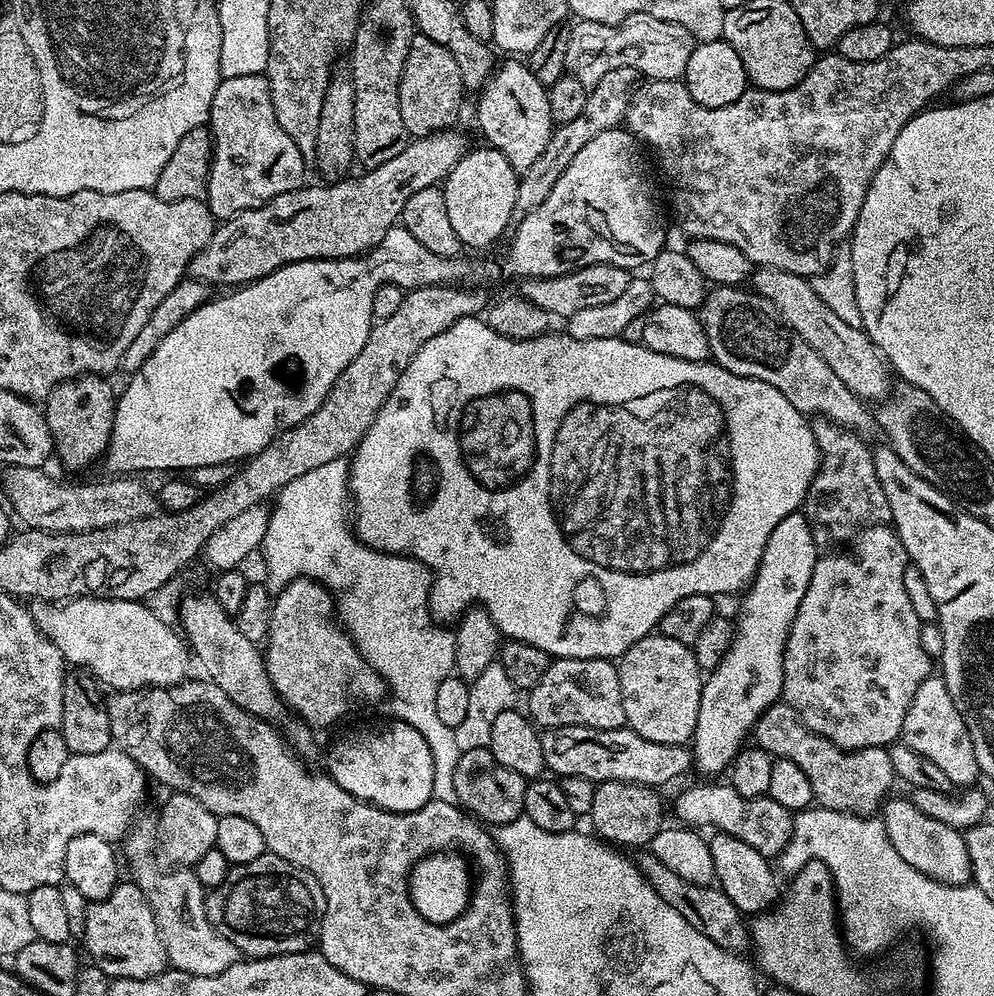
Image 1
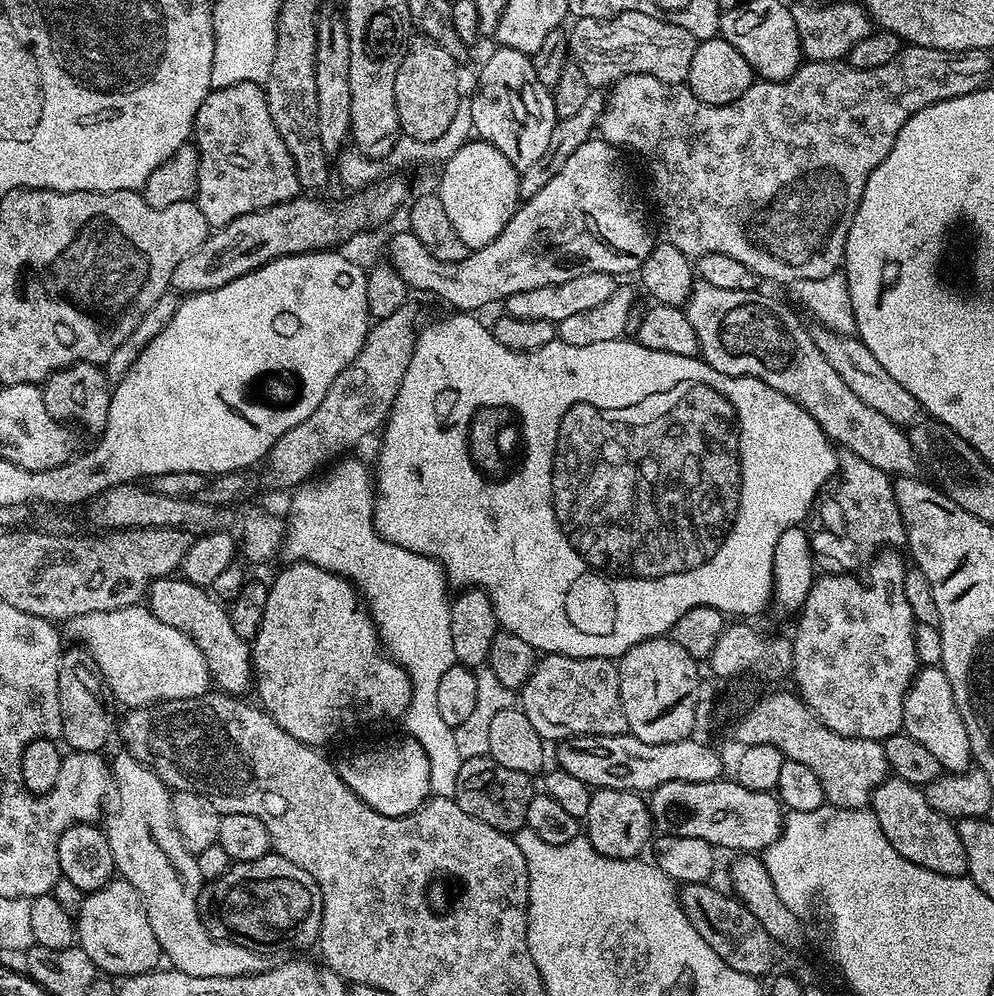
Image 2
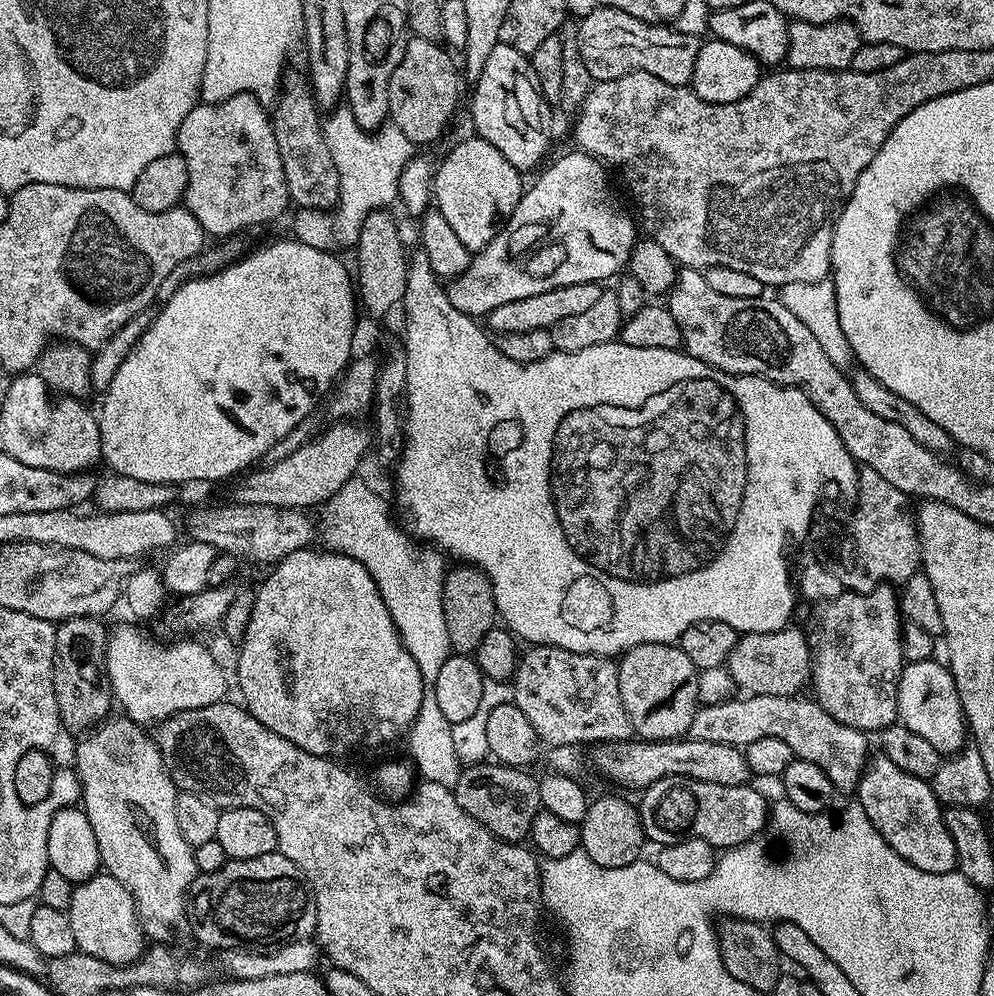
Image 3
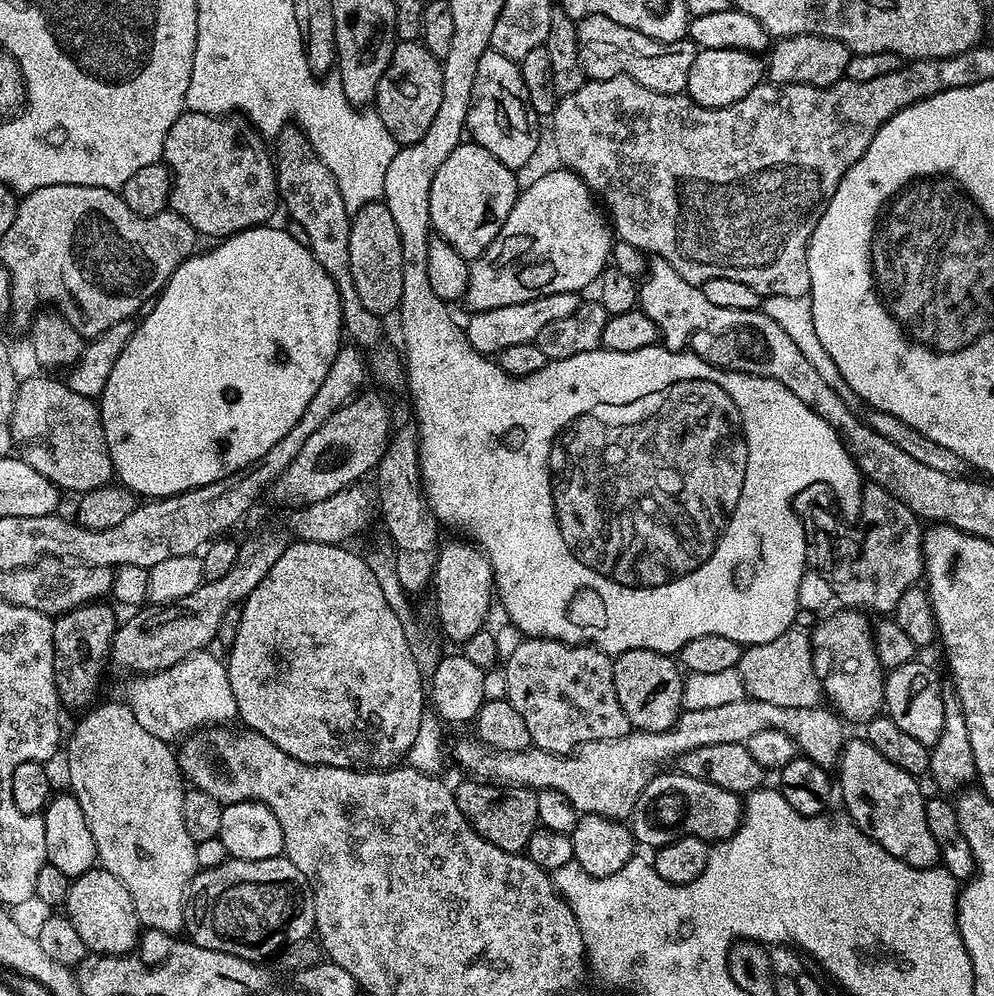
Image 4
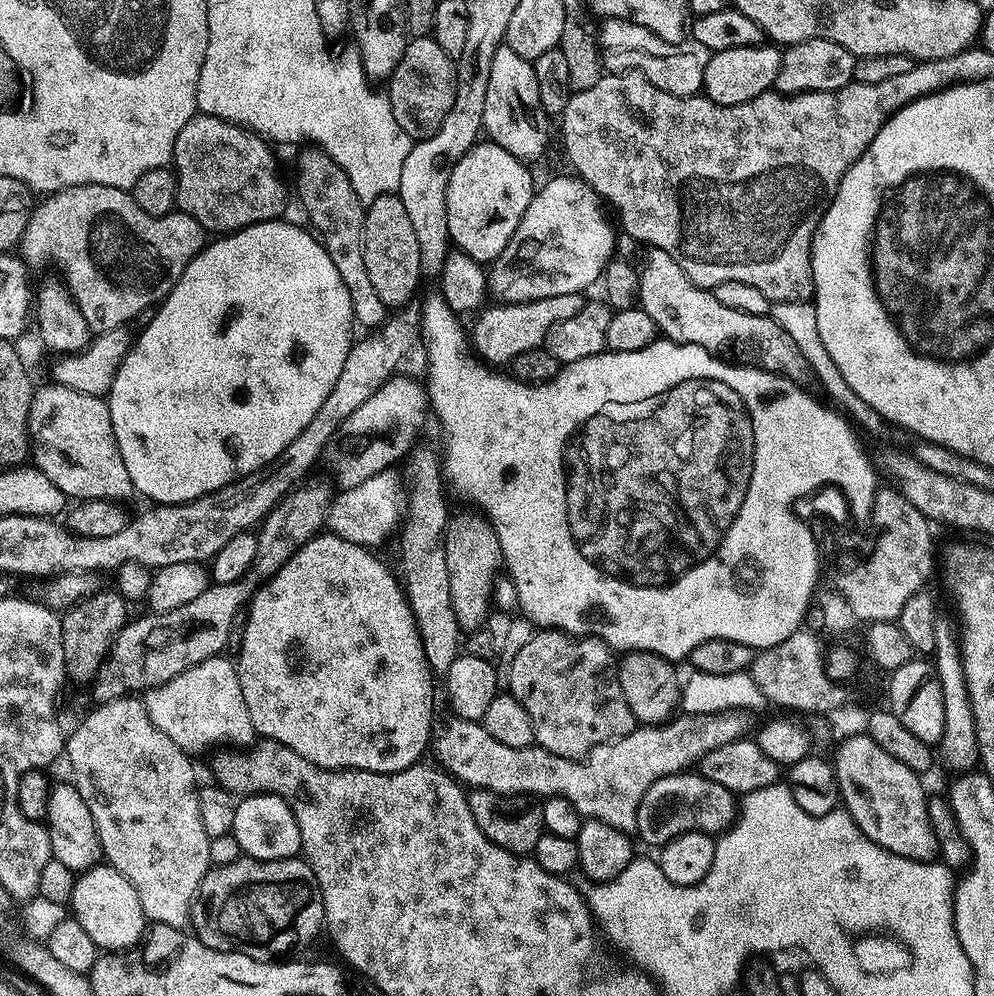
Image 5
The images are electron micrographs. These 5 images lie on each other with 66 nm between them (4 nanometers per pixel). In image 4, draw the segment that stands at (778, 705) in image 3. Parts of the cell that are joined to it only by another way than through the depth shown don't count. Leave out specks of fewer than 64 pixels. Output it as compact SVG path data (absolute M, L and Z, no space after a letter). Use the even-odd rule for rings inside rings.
M745 698L738 702L726 702L726 706L706 706L706 710L684 710L673 728L661 732L633 730L622 738L586 742L571 754L544 752L535 746L525 752L497 752L479 739L471 738L457 746L456 760L468 771L465 773L473 777L501 786L558 790L570 798L577 813L593 812L624 822L631 817L642 790L657 775L656 764L671 756L672 759L678 758L690 750L698 750L700 746L722 746L722 742L747 744L754 734L773 728L791 737L809 760L832 770L842 759L846 743L844 727L845 721L828 706L791 708Z

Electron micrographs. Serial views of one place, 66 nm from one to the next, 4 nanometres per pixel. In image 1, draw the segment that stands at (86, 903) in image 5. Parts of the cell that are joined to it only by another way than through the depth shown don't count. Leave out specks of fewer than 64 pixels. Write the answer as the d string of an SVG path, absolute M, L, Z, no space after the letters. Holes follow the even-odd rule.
M134 882L117 883L116 889L105 900L89 903L86 914L86 926L82 943L83 951L93 965L103 970L112 980L145 980L154 978L169 967L166 958L166 946L162 946L162 938L158 934L158 922L154 922L154 910L150 910L150 902L146 902L146 894Z

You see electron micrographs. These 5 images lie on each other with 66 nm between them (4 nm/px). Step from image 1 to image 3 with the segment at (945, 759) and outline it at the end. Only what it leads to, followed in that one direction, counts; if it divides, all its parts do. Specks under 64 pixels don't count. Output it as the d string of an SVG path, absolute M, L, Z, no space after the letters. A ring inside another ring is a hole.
M933 658L913 664L905 663L900 669L896 714L899 723L914 730L914 734L926 738L926 742L930 742L934 750L941 754L955 754L965 745L966 721L954 678L947 667L941 661L939 664L938 660Z

